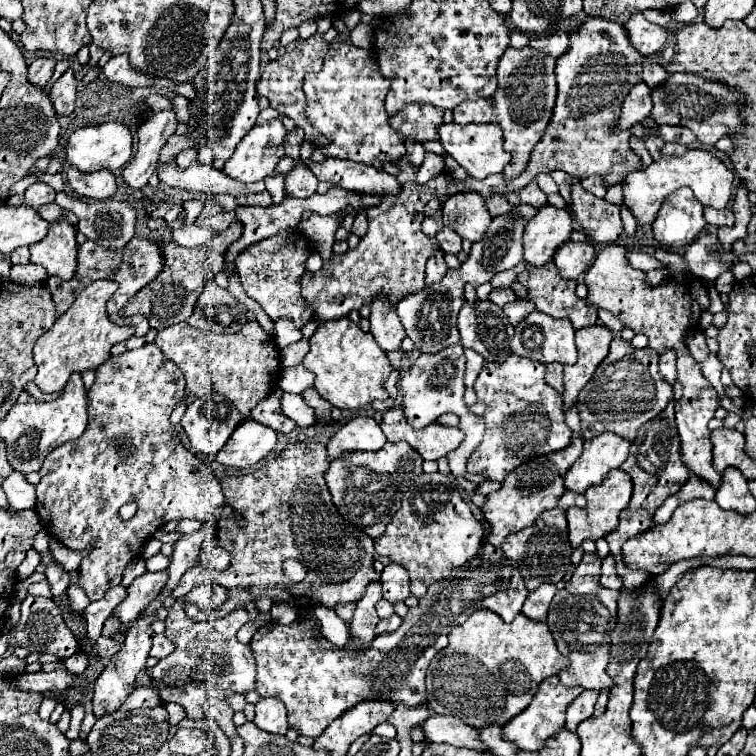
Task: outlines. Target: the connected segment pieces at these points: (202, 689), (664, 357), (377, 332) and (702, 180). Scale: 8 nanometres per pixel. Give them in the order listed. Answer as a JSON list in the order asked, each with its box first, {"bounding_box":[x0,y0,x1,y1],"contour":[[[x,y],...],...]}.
[{"bounding_box":[147,600,255,720],"contour":[[[183,600],[175,602],[169,608],[169,616],[165,618],[165,636],[175,644],[175,650],[159,660],[157,666],[149,668],[147,674],[153,680],[153,686],[159,688],[163,702],[177,702],[185,708],[187,718],[202,720],[210,717],[207,710],[223,702],[225,694],[239,692],[245,694],[255,690],[255,658],[247,644],[237,642],[237,630],[249,620],[247,610],[239,608],[225,618],[217,618],[211,622],[193,622],[185,616]]]},{"bounding_box":[659,352,677,386],"contour":[[[667,352],[667,354],[661,354],[661,362],[659,362],[659,372],[661,372],[663,380],[667,380],[667,382],[671,382],[671,386],[675,386],[675,382],[677,382],[675,352]]]},{"bounding_box":[369,296,405,350],"contour":[[[385,296],[373,300],[369,320],[371,320],[371,334],[375,336],[375,342],[383,350],[397,350],[401,346],[405,332],[401,328],[399,318],[395,316],[395,308],[389,308]]]},{"bounding_box":[623,148,733,224],"contour":[[[691,148],[683,156],[663,156],[661,160],[649,164],[645,170],[629,172],[625,176],[623,184],[623,202],[627,208],[631,208],[633,216],[641,224],[651,224],[659,212],[661,202],[675,190],[689,186],[695,192],[695,198],[703,206],[711,206],[715,210],[723,210],[731,200],[731,188],[733,188],[733,172],[721,162],[713,150],[701,150]]]}]

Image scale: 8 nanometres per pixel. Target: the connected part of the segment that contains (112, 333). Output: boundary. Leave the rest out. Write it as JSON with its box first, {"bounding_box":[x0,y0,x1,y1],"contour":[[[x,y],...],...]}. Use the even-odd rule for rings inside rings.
{"bounding_box":[33,280,135,394],"contour":[[[111,280],[91,282],[71,304],[63,316],[59,316],[51,330],[47,330],[33,348],[33,360],[37,366],[35,384],[45,394],[61,392],[71,376],[71,372],[83,372],[87,368],[97,368],[111,356],[111,346],[125,342],[135,334],[133,326],[115,326],[105,314],[105,302],[115,292],[117,284]]]}

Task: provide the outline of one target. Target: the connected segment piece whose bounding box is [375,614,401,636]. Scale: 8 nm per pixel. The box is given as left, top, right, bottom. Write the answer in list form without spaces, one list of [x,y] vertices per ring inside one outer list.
[[[393,614],[391,618],[379,620],[379,624],[377,624],[377,628],[375,628],[375,634],[381,636],[383,632],[393,632],[393,630],[397,630],[399,626],[401,626],[401,618],[399,618],[397,614]]]

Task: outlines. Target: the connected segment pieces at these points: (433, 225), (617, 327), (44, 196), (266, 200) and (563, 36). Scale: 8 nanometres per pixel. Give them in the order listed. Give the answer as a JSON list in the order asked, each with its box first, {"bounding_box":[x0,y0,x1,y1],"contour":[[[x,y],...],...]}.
[{"bounding_box":[423,210,443,236],"contour":[[[439,210],[435,216],[431,216],[431,218],[425,218],[425,220],[423,220],[423,232],[425,232],[427,236],[435,236],[435,234],[439,232],[439,228],[443,228],[441,210]]]},{"bounding_box":[599,310,623,332],"contour":[[[599,310],[599,320],[603,326],[607,326],[611,332],[621,332],[623,330],[623,324],[611,314],[611,312],[605,312],[605,310]]]},{"bounding_box":[25,182,55,208],"contour":[[[35,182],[25,190],[25,204],[39,208],[43,204],[51,204],[55,200],[55,190],[45,182]]]},{"bounding_box":[243,190,271,206],"contour":[[[265,190],[265,192],[259,192],[259,194],[245,196],[245,198],[243,198],[243,204],[259,204],[259,206],[269,206],[269,204],[271,204],[271,194]]]},{"bounding_box":[529,32,569,58],"contour":[[[559,32],[555,36],[549,36],[549,38],[543,38],[543,40],[531,38],[529,46],[535,48],[535,50],[541,50],[541,52],[547,52],[549,56],[557,58],[557,56],[563,56],[563,52],[567,52],[567,48],[569,48],[569,34]]]}]

